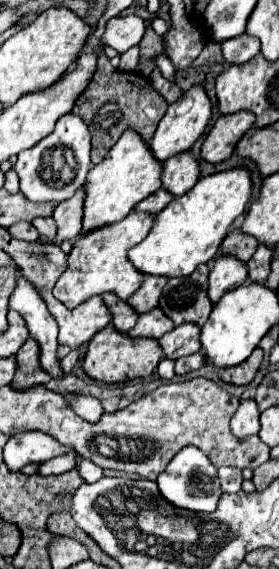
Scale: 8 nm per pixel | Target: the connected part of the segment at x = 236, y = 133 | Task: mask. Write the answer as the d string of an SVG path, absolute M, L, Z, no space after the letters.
M236 112L230 116L220 116L212 130L206 134L200 156L210 164L224 162L232 156L238 140L252 128L254 114Z

